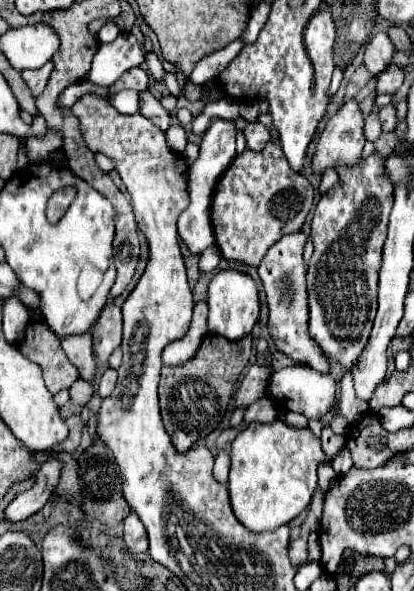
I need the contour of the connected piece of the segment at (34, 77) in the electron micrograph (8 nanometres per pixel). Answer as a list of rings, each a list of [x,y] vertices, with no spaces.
[[[48,61],[44,67],[40,67],[36,71],[28,71],[28,69],[22,71],[22,79],[26,81],[26,85],[30,87],[34,97],[38,97],[44,91],[44,87],[46,87],[50,75],[52,75],[52,69],[54,69],[54,63]]]

